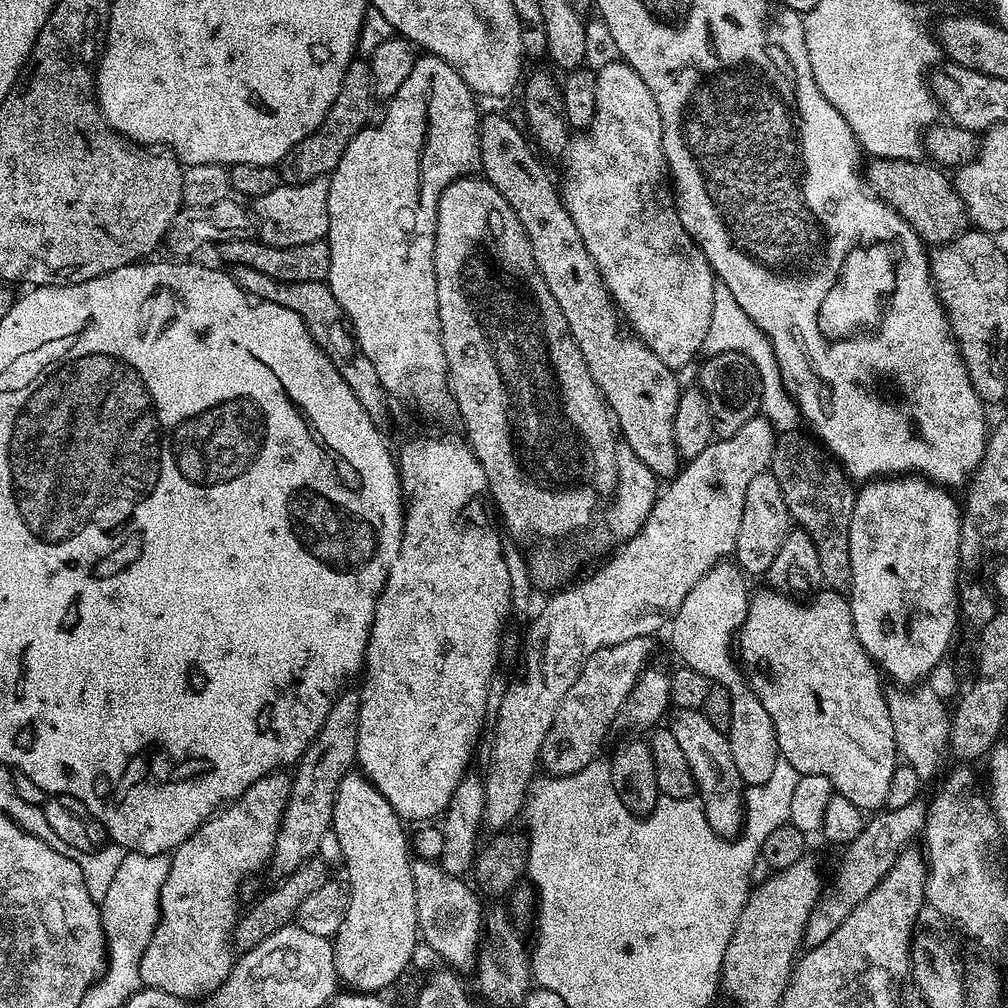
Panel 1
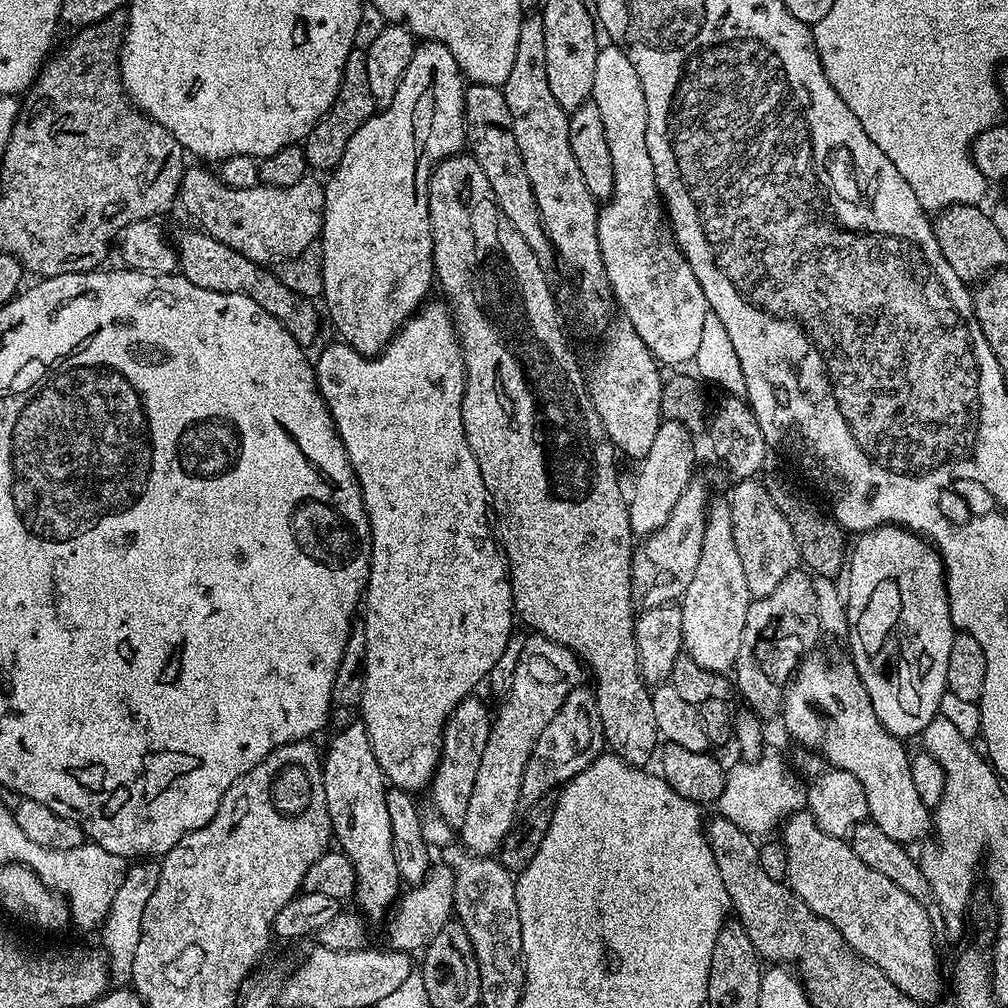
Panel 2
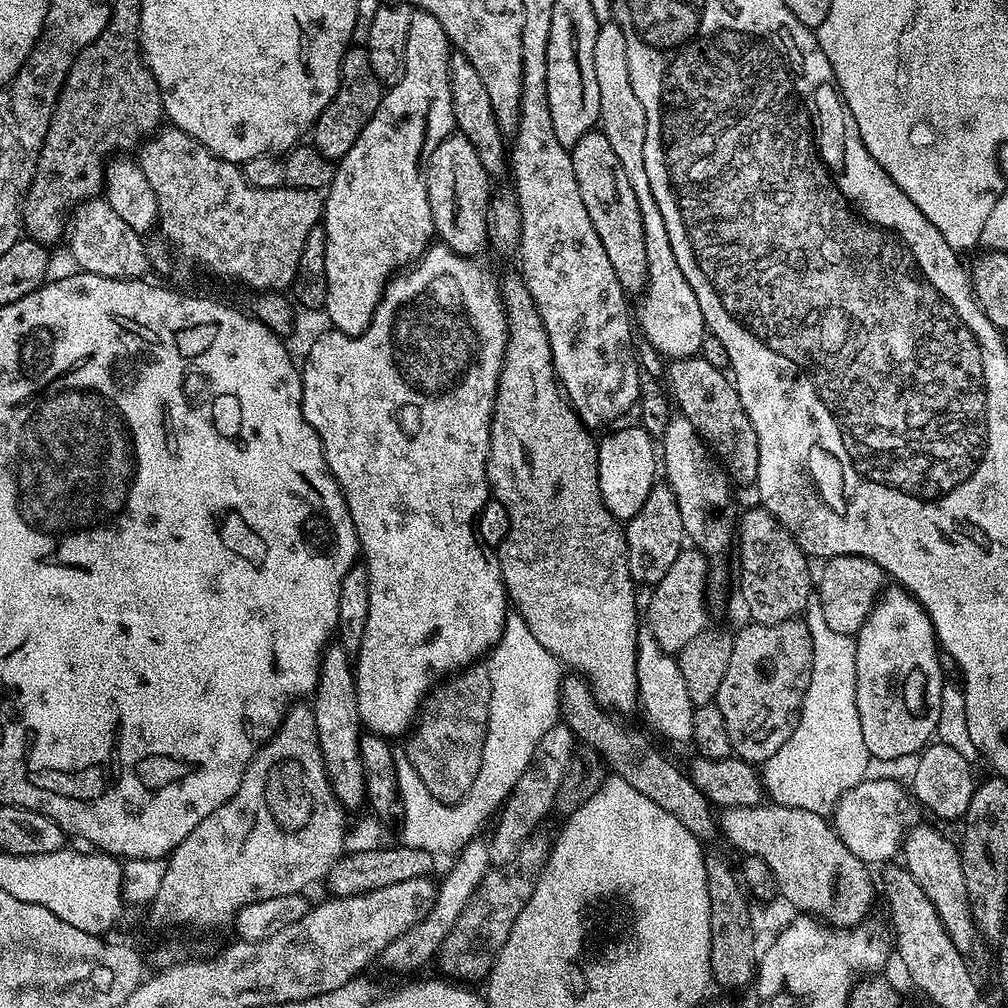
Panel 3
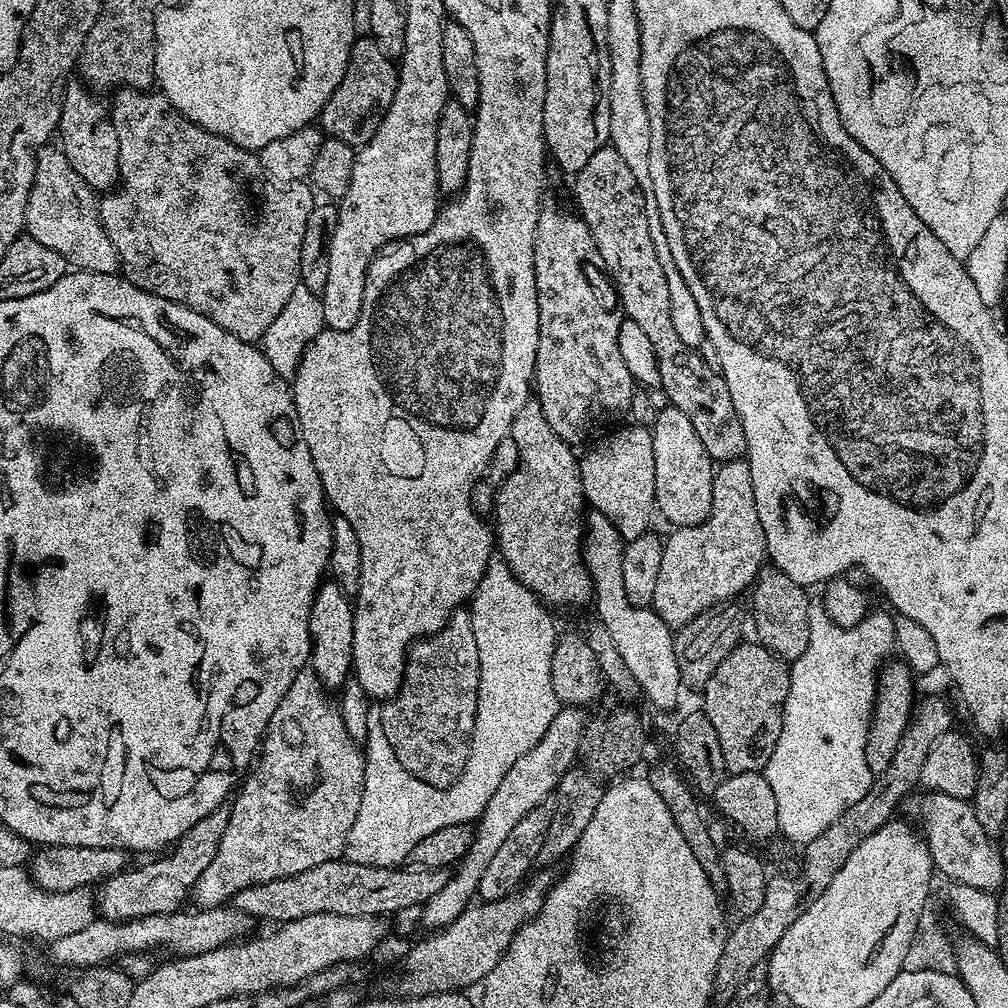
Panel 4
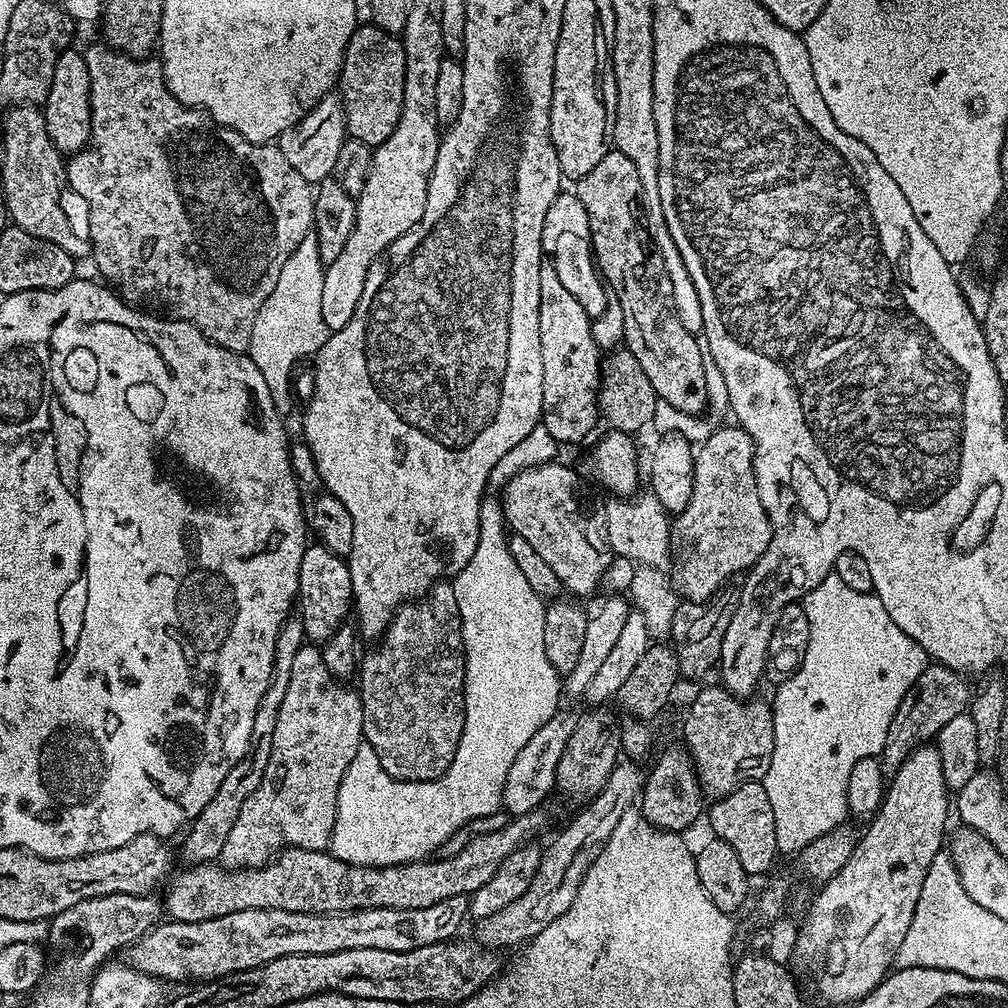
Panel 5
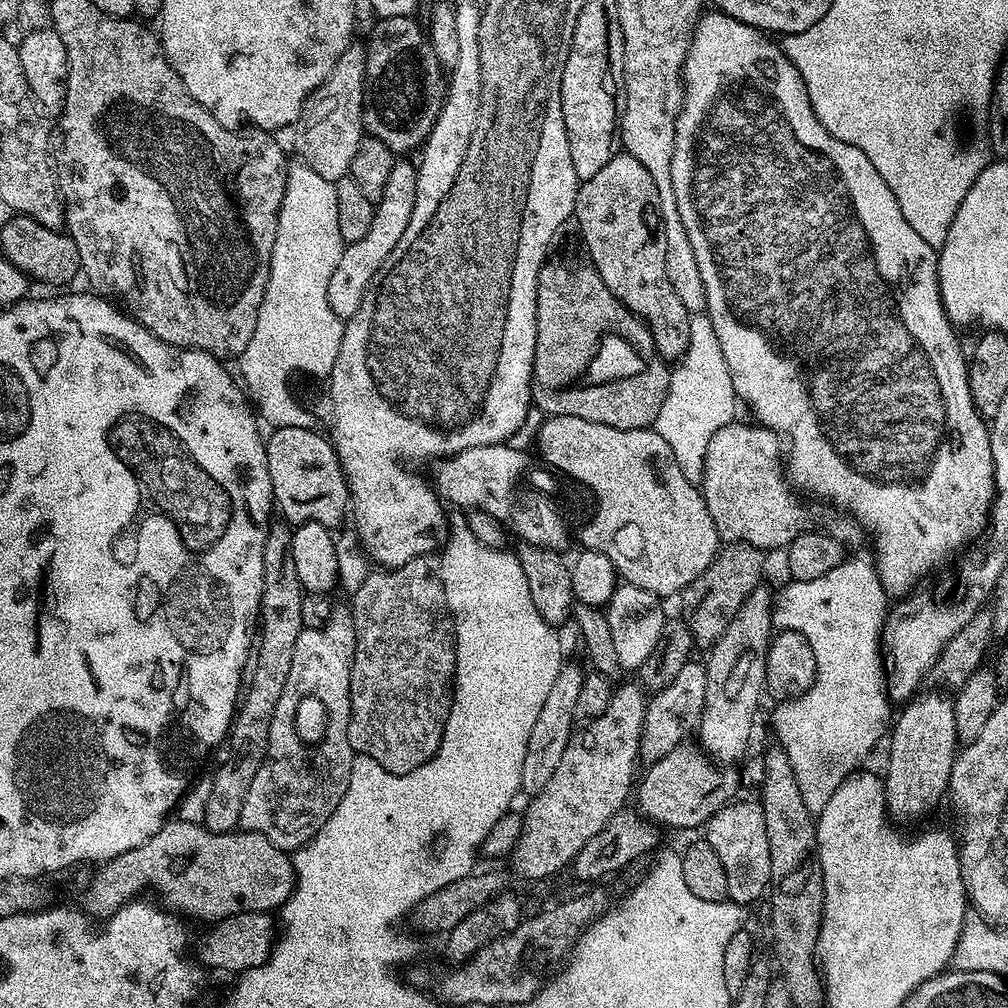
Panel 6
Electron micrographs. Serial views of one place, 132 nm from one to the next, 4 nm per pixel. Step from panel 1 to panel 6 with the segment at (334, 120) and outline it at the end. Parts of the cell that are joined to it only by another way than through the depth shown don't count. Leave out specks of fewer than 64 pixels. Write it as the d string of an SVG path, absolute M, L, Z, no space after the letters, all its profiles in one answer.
M386 16L372 26L364 49L364 127L367 135L386 142L393 154L415 153L440 117L448 94L446 69L440 65L438 54L434 54L432 43L416 18Z

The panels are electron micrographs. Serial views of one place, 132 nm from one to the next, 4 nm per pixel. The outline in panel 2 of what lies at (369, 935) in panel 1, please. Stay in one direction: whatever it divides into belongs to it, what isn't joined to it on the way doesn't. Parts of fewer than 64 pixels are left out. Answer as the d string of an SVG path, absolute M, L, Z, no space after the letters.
M355 723L348 724L333 734L332 741L328 744L328 753L325 751L322 756L322 782L326 790L326 806L335 843L354 866L354 901L361 909L356 908L368 920L383 921L401 895L402 881L394 862L390 814L386 811L386 777L378 766L378 758L374 758L374 750L363 723Z

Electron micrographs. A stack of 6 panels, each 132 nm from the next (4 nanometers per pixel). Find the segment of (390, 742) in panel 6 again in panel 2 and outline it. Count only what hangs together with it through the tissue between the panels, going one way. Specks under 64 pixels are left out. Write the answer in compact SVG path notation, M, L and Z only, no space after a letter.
M469 698L461 702L459 706L450 714L450 718L444 727L444 737L440 747L440 761L436 767L436 772L432 776L430 793L432 792L432 804L435 815L441 816L443 820L454 830L466 822L466 810L470 803L470 794L474 790L474 777L478 775L478 766L482 763L482 750L486 750L486 738L492 729L493 717L490 715L490 708L477 698Z

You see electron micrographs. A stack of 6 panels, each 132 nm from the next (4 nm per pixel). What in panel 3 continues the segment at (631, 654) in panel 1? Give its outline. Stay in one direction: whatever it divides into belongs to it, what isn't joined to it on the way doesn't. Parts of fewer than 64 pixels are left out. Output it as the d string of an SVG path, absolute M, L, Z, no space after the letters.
M558 722L550 730L546 730L542 742L538 742L538 750L534 754L532 764L524 771L522 778L518 778L514 790L508 795L498 813L496 829L488 840L488 853L493 865L510 862L510 858L518 854L522 842L529 840L539 829L536 827L547 818L548 812L550 816L556 803L562 774L566 774L566 766L577 747L578 741L567 724Z

